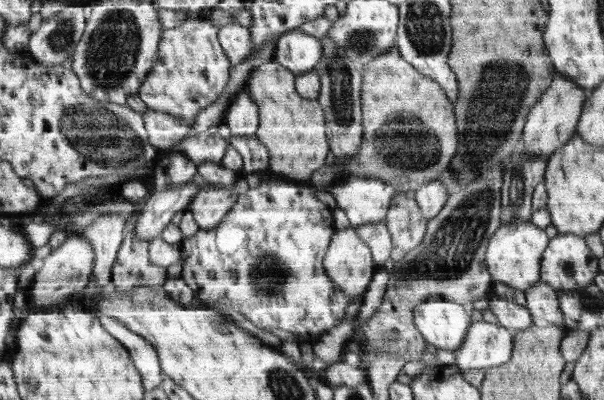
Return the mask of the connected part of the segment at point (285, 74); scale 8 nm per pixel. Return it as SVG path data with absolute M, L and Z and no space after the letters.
M272 60L253 70L246 91L253 95L261 113L261 125L256 135L269 150L270 169L284 179L308 182L326 164L331 144L321 103L298 94L297 77L292 70Z

